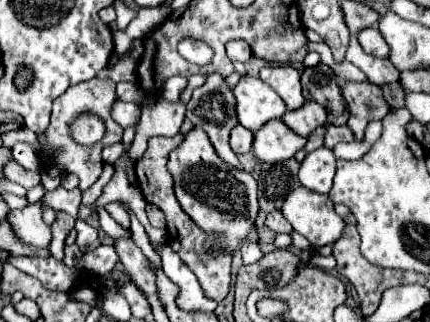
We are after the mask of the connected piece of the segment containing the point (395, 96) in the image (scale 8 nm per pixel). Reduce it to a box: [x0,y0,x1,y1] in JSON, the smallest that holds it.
[382,82,405,108]

